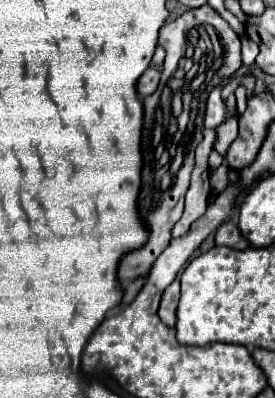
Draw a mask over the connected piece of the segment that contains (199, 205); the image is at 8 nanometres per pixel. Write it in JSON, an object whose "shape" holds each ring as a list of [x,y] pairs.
{"shape":[[[215,128],[205,130],[203,132],[203,142],[195,150],[195,170],[193,170],[193,176],[191,176],[191,186],[189,186],[187,196],[185,196],[185,212],[173,228],[175,238],[185,234],[189,230],[189,226],[197,218],[201,218],[207,210],[207,198],[209,198],[209,192],[211,192],[207,158],[209,158],[209,152],[213,150],[215,142],[217,142],[217,130]]]}

